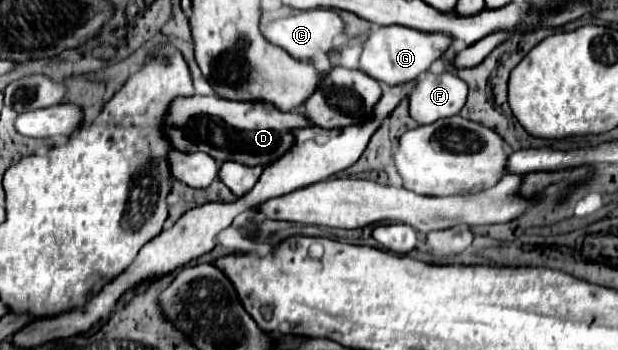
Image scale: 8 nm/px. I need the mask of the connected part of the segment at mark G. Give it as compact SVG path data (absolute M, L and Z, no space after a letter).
M379 25L369 33L369 39L359 59L359 67L377 81L383 81L387 85L401 85L415 81L421 73L425 73L449 45L451 37L445 37L443 33L423 33L401 25Z

